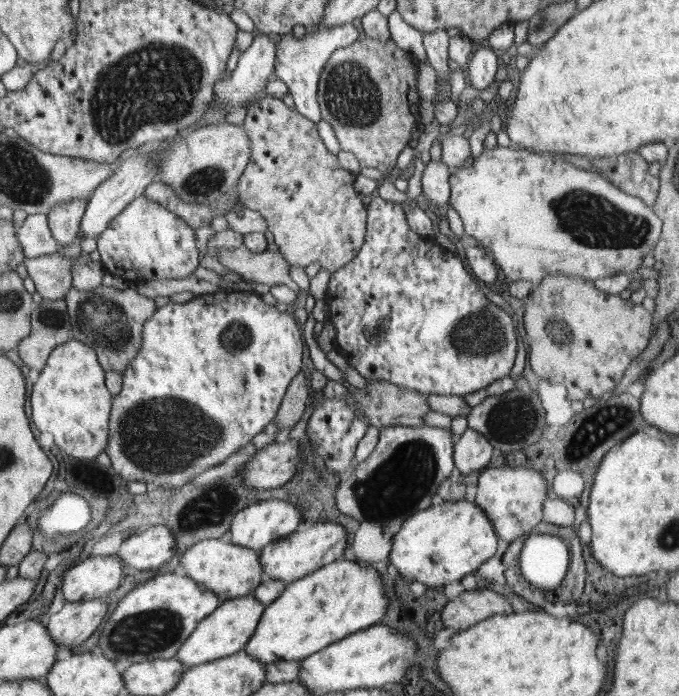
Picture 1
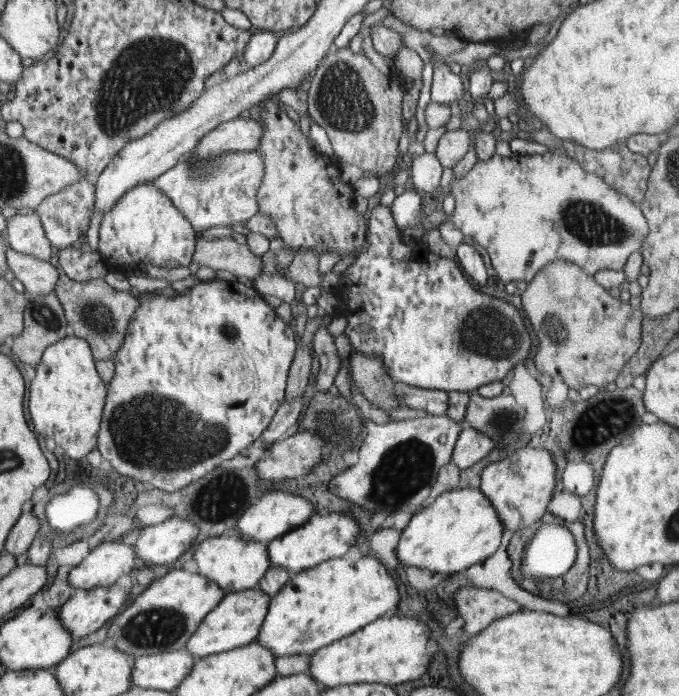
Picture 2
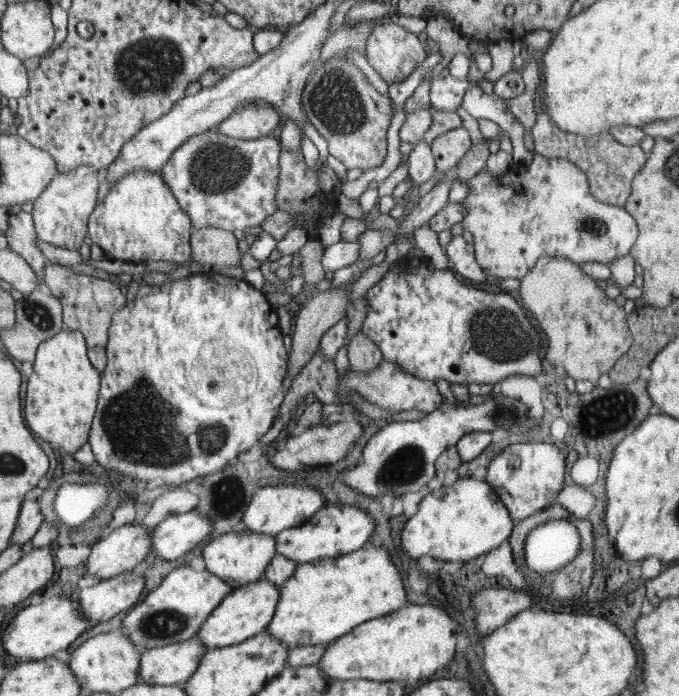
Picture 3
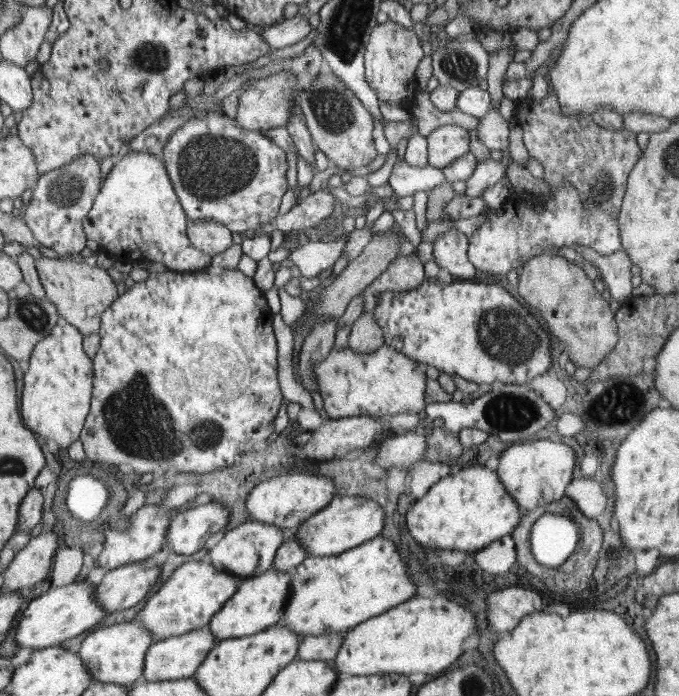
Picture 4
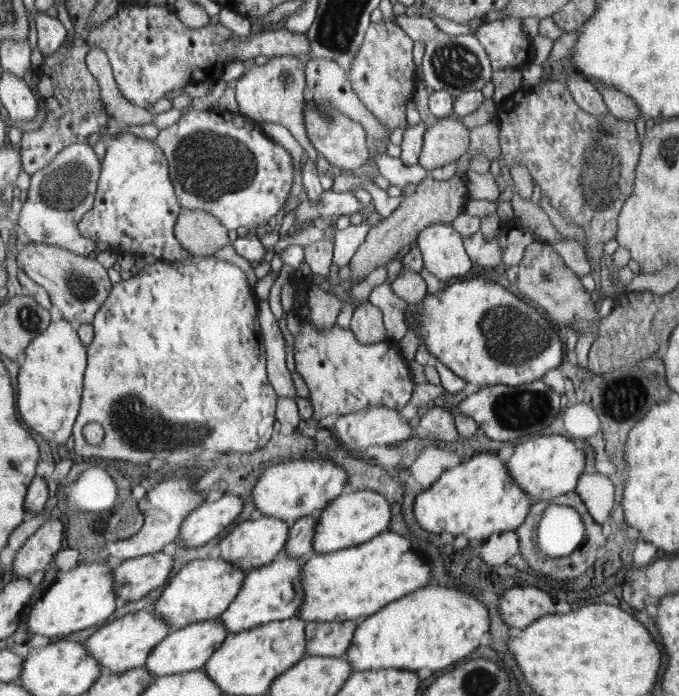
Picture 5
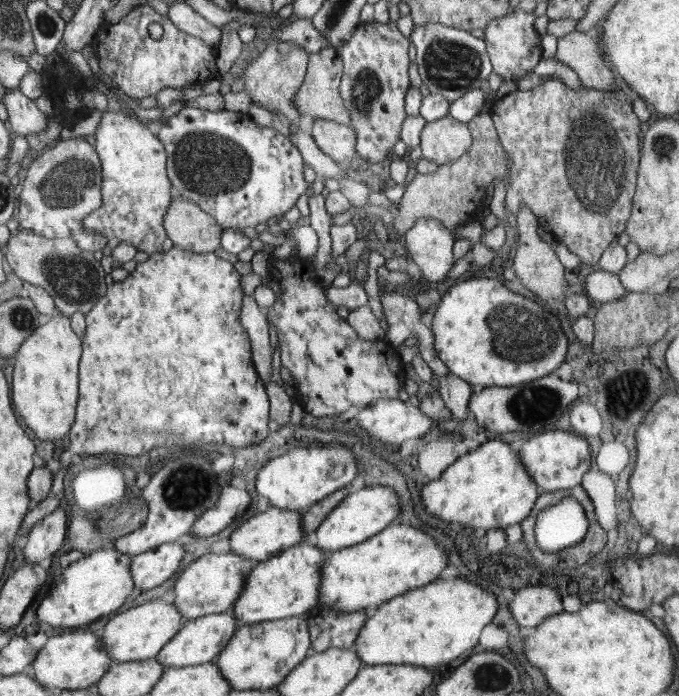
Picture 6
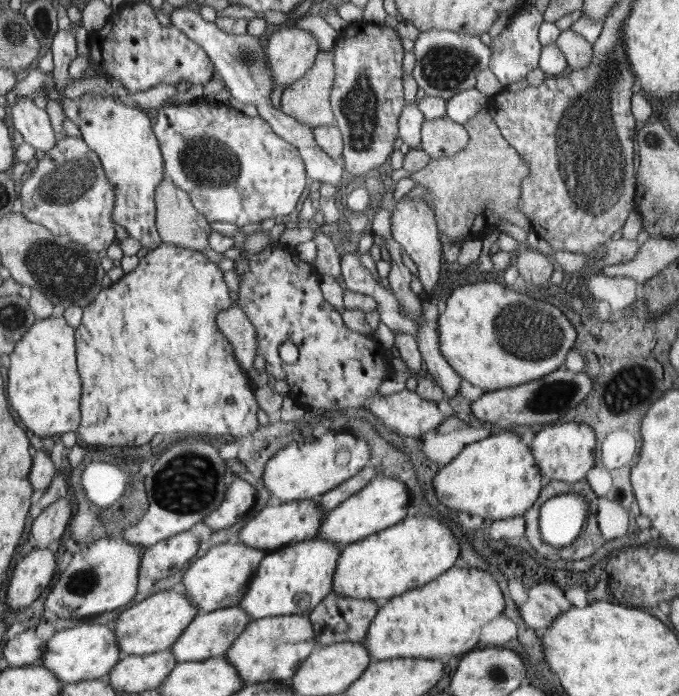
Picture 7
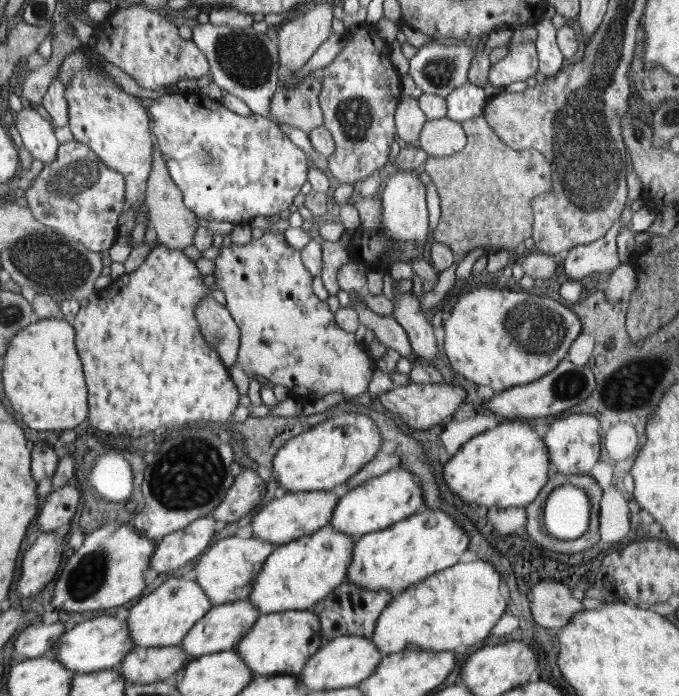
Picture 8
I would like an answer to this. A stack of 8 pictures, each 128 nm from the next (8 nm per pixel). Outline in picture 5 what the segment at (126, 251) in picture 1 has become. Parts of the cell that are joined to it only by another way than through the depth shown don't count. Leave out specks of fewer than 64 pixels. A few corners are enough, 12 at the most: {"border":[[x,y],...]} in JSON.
{"border":[[106,142],[84,238],[180,261],[180,206],[156,144]]}

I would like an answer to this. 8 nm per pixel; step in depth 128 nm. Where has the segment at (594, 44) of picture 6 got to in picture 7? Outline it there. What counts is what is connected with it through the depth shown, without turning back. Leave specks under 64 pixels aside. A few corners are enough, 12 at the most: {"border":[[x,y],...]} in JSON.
{"border":[[568,28],[556,45],[570,70],[590,65],[592,44]]}

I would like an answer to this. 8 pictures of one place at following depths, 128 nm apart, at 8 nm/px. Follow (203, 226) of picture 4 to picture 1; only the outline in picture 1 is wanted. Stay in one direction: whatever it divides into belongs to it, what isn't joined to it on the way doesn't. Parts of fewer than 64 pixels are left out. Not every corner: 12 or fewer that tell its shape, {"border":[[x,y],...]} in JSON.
{"border":[[242,244],[218,262],[247,280],[298,292],[290,262],[279,252]]}

